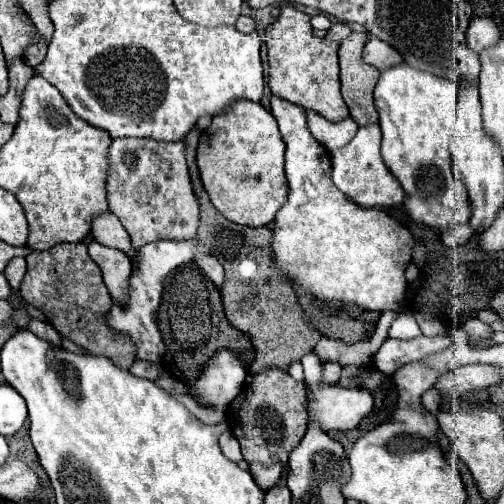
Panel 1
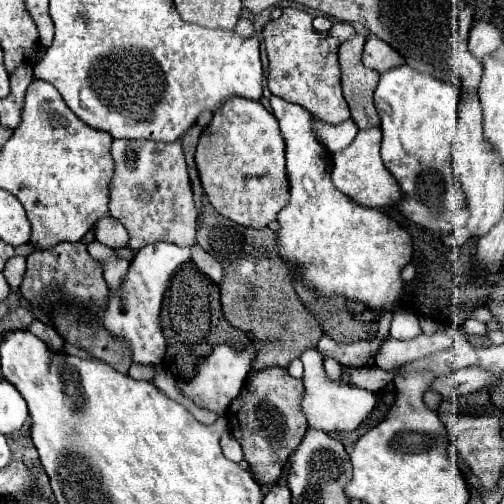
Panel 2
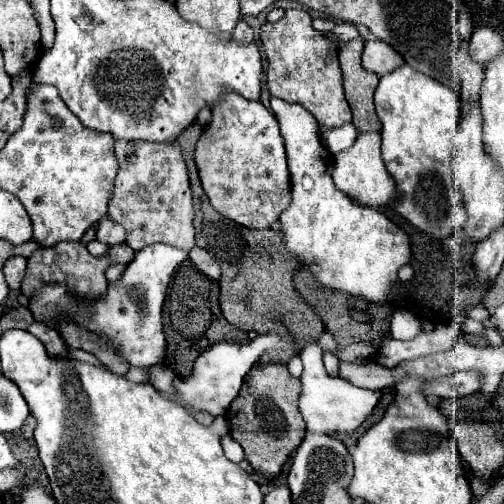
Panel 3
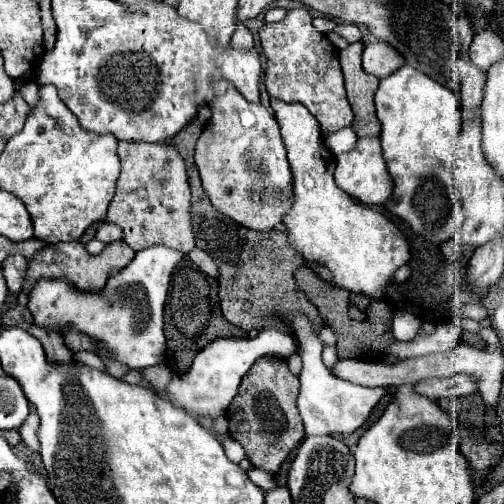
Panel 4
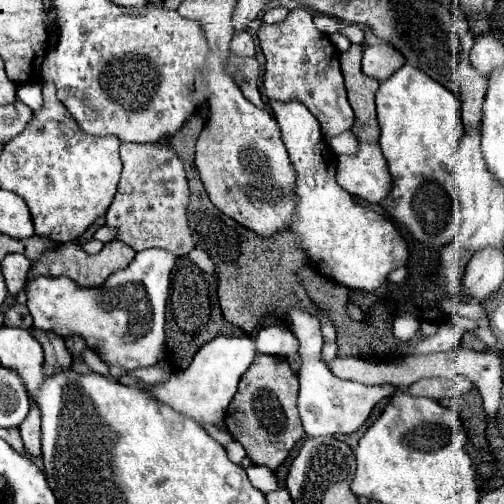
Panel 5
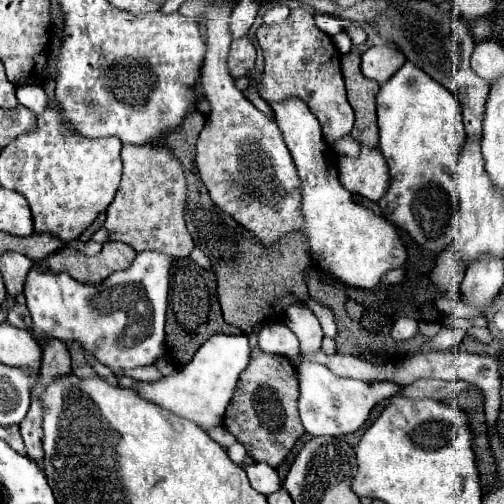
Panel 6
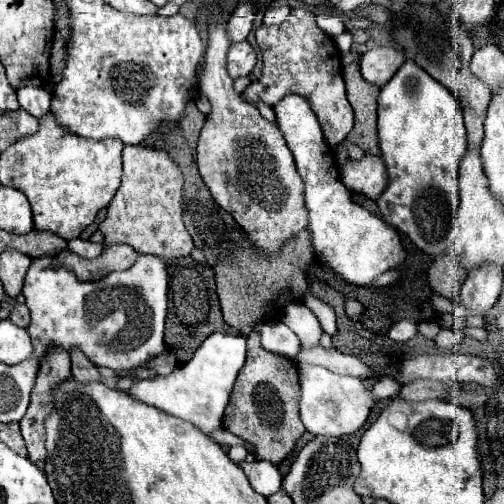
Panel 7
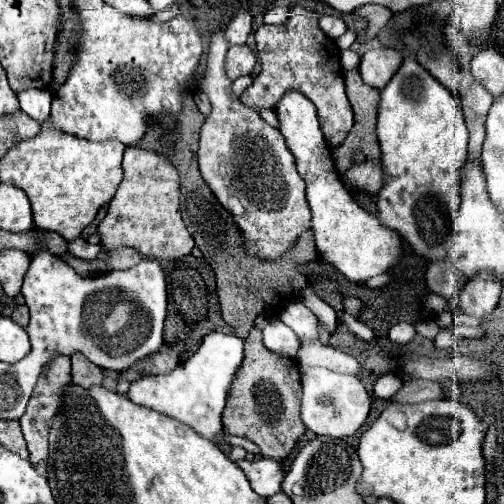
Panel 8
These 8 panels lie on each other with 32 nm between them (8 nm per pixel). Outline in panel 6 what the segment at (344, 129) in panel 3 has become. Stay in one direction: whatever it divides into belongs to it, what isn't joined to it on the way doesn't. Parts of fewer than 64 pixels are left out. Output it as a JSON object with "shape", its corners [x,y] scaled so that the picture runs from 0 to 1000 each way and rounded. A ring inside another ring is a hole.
{"shape":[[[694,270],[675,274],[675,278],[663,286],[663,298],[667,298],[671,306],[687,306],[687,310],[694,310],[694,313],[710,313],[710,310],[714,310],[714,286],[706,286]]]}

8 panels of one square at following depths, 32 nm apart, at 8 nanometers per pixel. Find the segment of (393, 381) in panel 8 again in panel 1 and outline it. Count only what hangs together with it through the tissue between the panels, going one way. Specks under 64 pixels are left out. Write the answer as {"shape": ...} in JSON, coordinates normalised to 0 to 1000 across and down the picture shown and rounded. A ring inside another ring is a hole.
{"shape":[[[623,698],[603,702],[603,710],[595,718],[603,726],[603,762],[611,774],[611,792],[605,800],[611,829],[623,833],[627,845],[647,857],[706,849],[714,841],[714,833],[742,806],[738,782],[722,770],[679,770],[671,762],[639,762],[639,714]]]}

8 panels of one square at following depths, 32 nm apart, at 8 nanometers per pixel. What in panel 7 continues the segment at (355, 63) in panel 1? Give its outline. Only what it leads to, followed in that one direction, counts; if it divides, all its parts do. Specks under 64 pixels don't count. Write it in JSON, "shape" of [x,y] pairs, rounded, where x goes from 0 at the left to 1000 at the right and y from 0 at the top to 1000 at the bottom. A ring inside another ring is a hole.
{"shape":[[[710,127],[683,131],[683,163],[690,202],[702,218],[702,254],[690,266],[690,282],[714,290],[726,306],[750,310],[750,258],[746,258],[746,198],[754,175],[730,167],[714,151]]]}

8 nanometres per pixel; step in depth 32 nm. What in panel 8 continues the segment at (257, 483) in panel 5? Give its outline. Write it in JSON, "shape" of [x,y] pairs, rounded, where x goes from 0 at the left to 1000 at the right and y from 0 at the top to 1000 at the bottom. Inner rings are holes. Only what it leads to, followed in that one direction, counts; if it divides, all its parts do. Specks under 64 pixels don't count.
{"shape":[[[508,909],[500,917],[492,913],[472,913],[468,917],[480,937],[488,940],[488,948],[496,952],[500,972],[520,984],[532,988],[548,976],[560,972],[560,952],[563,952],[563,933],[560,921],[552,913],[536,913],[536,909]]]}

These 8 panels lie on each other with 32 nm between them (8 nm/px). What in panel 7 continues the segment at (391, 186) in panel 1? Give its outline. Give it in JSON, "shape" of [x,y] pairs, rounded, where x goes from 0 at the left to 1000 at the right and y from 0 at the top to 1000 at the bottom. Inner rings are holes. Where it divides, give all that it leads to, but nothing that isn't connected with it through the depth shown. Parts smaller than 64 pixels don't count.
{"shape":[[[722,310],[714,321],[694,317],[675,337],[679,361],[698,381],[718,381],[730,393],[750,393],[766,373],[766,333],[754,310]]]}

